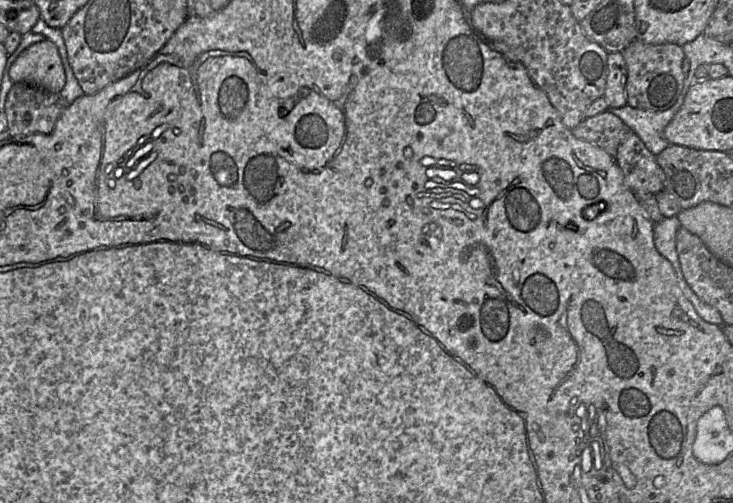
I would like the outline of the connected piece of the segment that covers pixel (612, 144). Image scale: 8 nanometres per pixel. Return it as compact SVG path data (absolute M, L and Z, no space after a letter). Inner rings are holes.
M604 111L583 119L572 129L572 132L577 138L598 146L615 158L618 147L626 137L628 130L631 129L619 117L610 111Z

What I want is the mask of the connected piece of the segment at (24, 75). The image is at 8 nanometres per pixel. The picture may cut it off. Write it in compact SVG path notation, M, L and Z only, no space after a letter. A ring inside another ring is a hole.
M48 39L23 51L13 62L9 74L13 83L30 83L51 93L60 93L66 83L57 46Z

